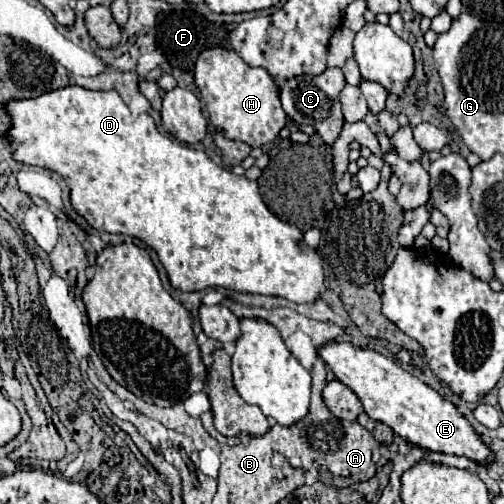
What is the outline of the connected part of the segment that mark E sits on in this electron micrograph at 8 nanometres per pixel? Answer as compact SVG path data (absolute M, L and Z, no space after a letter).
M326 342L320 346L318 354L334 370L336 378L348 384L348 388L358 394L364 412L370 418L388 424L398 436L402 436L410 444L416 444L430 452L464 456L480 464L496 460L494 452L482 442L474 426L458 412L458 408L450 400L442 398L428 384L400 368L392 358L376 350L356 348L350 342Z

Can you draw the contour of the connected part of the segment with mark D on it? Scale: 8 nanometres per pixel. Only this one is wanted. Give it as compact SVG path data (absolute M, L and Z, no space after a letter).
M72 84L72 86L52 90L52 92L44 92L36 98L8 100L4 110L10 116L10 128L8 128L6 134L12 140L14 158L18 162L28 164L28 166L40 166L40 168L62 174L64 182L70 188L72 208L92 228L102 230L102 232L110 232L110 234L128 234L128 236L134 236L134 238L146 242L158 254L158 258L164 264L164 268L168 272L168 278L170 278L174 288L178 288L182 292L196 292L196 290L204 290L204 288L212 288L212 286L222 286L222 288L230 288L230 290L236 290L236 292L280 296L280 298L286 298L286 300L292 300L292 302L312 302L314 298L318 298L326 290L324 276L322 276L322 258L314 250L308 250L306 246L302 246L302 232L296 226L282 222L280 218L276 218L266 208L266 204L260 198L256 182L248 180L246 176L236 176L224 166L216 166L202 150L196 150L188 144L182 144L182 142L166 136L166 134L160 134L154 120L152 120L152 116L146 114L146 112L134 116L116 90L106 90L106 92L104 90L88 90L88 88Z

